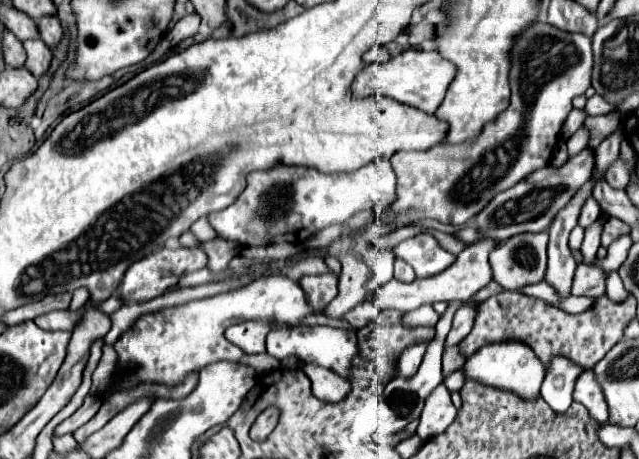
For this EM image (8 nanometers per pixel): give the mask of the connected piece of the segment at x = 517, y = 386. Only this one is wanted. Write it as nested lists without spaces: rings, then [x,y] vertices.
[[[511,341],[511,345],[491,345],[487,349],[481,349],[475,353],[475,357],[469,357],[463,365],[463,373],[467,381],[475,381],[487,387],[509,391],[525,401],[539,399],[541,383],[545,377],[543,365],[539,365],[539,359],[527,349],[527,345],[519,345],[517,341]]]

